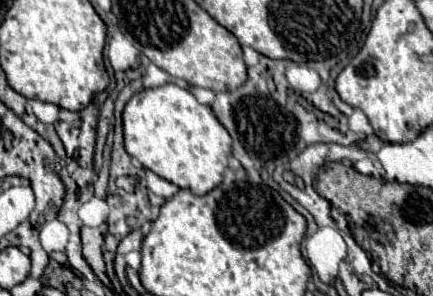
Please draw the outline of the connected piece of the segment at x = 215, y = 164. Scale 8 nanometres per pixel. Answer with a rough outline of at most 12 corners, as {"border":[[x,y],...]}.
{"border":[[163,84],[125,104],[129,156],[205,196],[231,136],[211,106]]}

